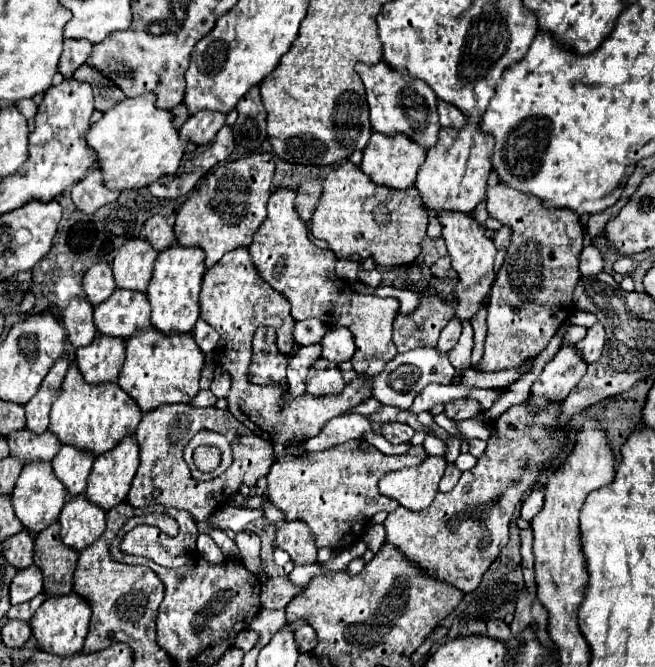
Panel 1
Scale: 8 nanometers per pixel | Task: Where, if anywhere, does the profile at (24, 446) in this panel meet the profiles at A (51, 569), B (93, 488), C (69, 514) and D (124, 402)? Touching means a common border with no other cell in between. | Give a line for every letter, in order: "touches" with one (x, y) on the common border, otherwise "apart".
A: apart
B: apart
C: apart
D: touches (55, 436)

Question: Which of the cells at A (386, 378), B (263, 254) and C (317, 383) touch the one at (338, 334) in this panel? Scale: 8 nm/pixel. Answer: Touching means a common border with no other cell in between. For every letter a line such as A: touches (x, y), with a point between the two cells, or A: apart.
A: apart
B: touches (344, 327)
C: touches (329, 360)

